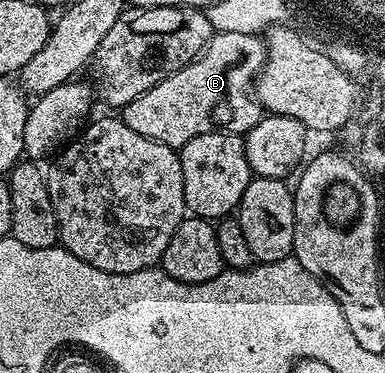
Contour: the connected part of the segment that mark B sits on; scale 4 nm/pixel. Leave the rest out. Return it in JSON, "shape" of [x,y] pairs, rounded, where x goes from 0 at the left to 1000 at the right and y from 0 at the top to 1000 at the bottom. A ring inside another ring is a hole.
{"shape":[[[558,88],[501,166],[314,287],[312,314],[343,354],[455,397],[553,349],[634,365],[686,311],[665,260],[665,212],[688,166],[691,129],[670,91]]]}

